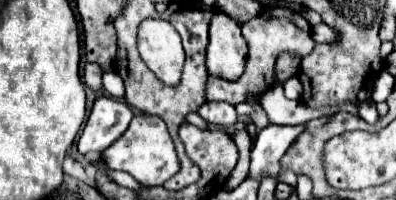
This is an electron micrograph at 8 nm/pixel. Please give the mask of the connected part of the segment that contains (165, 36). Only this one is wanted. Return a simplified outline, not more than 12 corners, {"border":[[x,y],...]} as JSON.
{"border":[[144,20],[138,50],[148,68],[178,86],[184,48],[166,20]]}

